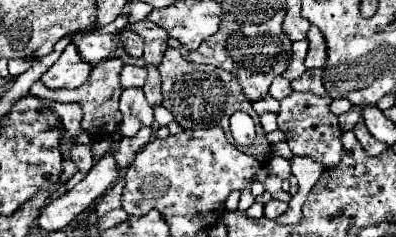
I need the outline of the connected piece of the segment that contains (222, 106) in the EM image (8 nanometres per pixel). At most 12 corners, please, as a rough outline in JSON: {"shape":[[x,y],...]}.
{"shape":[[169,48],[159,66],[163,106],[177,122],[217,124],[233,112],[257,126],[243,152],[267,162],[271,144],[237,78]]}

